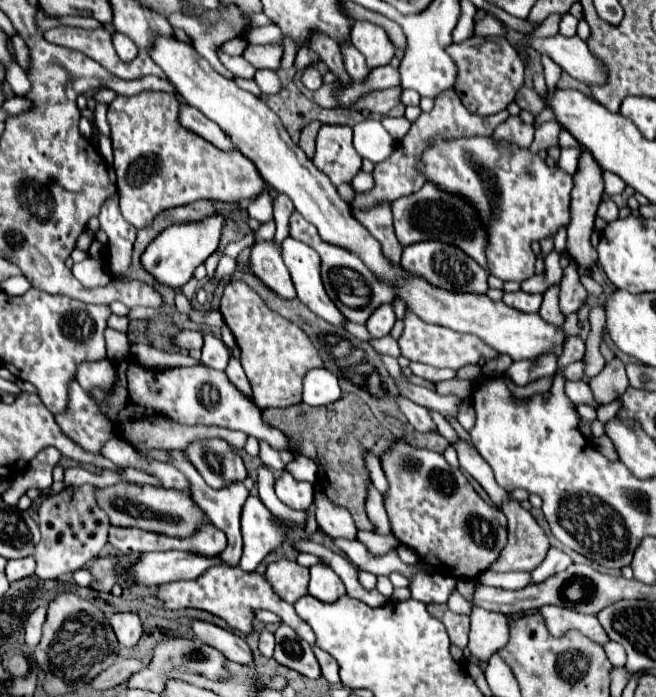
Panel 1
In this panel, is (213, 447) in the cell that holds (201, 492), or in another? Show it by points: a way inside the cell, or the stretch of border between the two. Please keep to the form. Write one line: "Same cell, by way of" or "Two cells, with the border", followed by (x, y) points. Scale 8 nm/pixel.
Two cells, with the border (184, 451), (190, 462), (196, 467), (196, 470), (200, 472), (206, 484), (213, 489), (223, 489), (224, 486), (231, 485), (232, 482), (243, 481)

